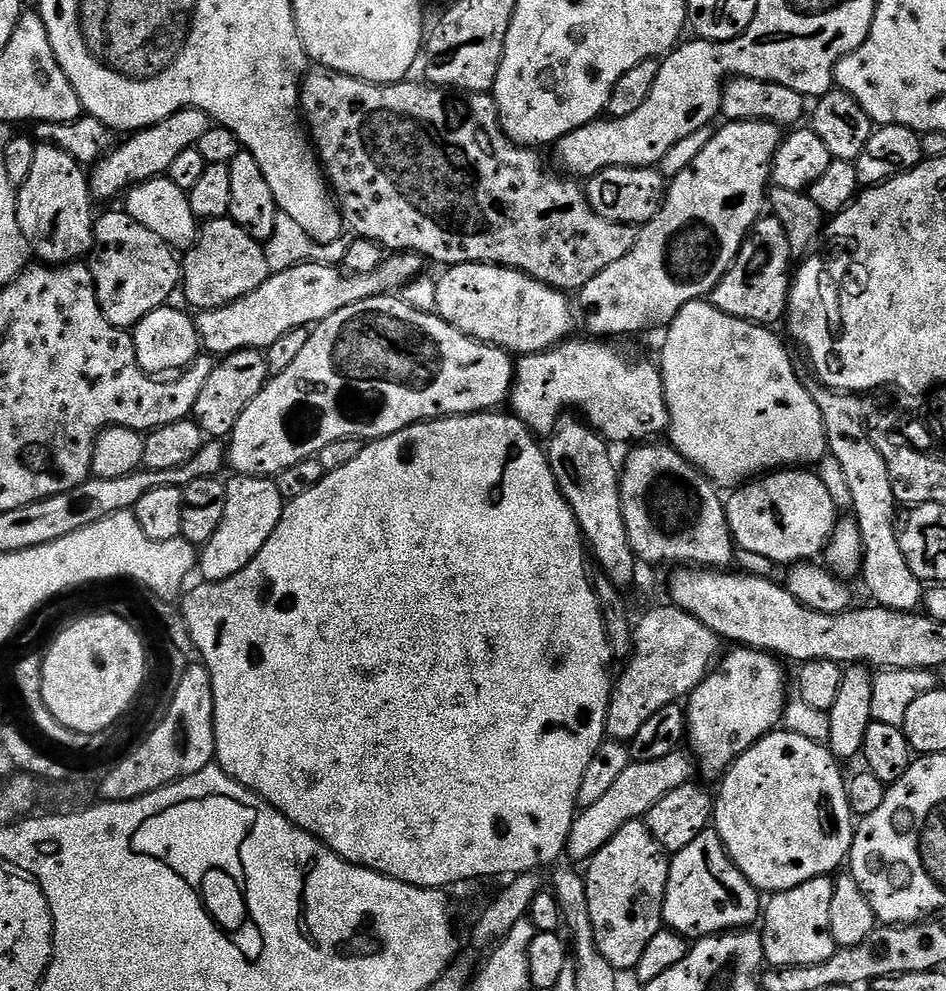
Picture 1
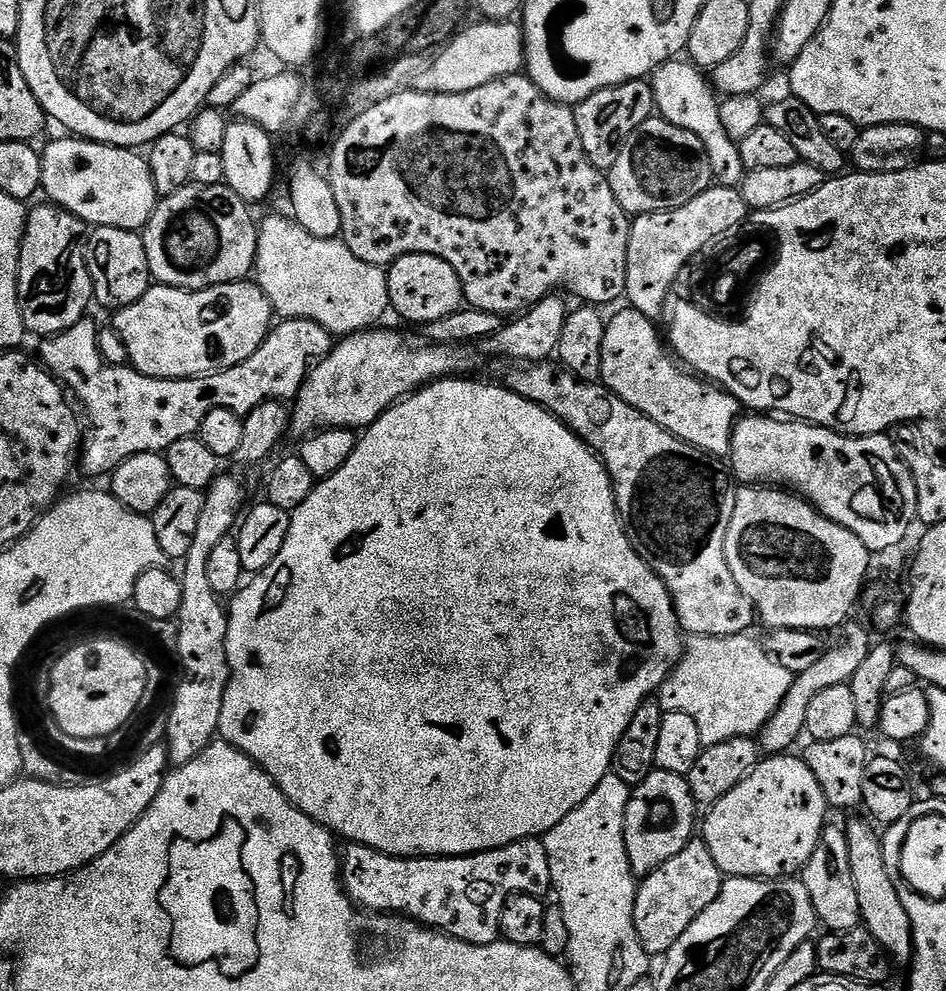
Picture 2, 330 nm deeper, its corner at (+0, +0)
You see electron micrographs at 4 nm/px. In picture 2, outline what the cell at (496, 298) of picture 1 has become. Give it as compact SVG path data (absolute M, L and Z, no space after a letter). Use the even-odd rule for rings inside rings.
M410 254L398 258L387 269L391 311L404 320L423 326L460 311L465 303L464 288L450 262L430 254Z

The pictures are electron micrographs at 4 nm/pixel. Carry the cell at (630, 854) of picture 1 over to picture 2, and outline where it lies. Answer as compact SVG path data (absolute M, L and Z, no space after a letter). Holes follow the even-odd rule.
M661 768L648 773L646 782L632 789L632 797L626 806L624 841L626 854L632 867L632 875L643 878L658 870L674 854L694 839L692 827L697 827L698 809L690 794L687 776L679 776Z

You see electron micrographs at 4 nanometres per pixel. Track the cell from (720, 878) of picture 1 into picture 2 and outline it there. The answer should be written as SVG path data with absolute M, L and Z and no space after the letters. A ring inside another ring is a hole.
M703 838L691 840L681 852L670 858L670 862L639 881L634 922L638 938L649 957L660 958L671 950L674 942L686 934L686 926L690 926L690 922L694 922L694 918L698 918L698 914L718 898L721 883L720 867L714 862L714 854L710 854Z

